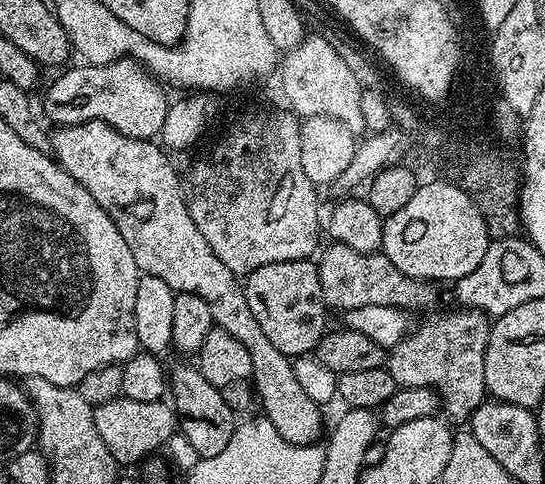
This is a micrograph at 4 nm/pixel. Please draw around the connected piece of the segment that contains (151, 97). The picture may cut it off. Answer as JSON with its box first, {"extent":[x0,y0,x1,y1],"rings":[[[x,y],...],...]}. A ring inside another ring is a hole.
{"extent":[42,58,169,140],"rings":[[[120,58],[109,64],[87,64],[82,67],[68,67],[63,70],[68,72],[60,71],[60,76],[48,86],[42,115],[48,121],[51,119],[52,125],[103,120],[106,124],[112,124],[118,132],[138,140],[150,140],[162,133],[169,99],[163,93],[164,85],[142,64],[131,58]]]}

